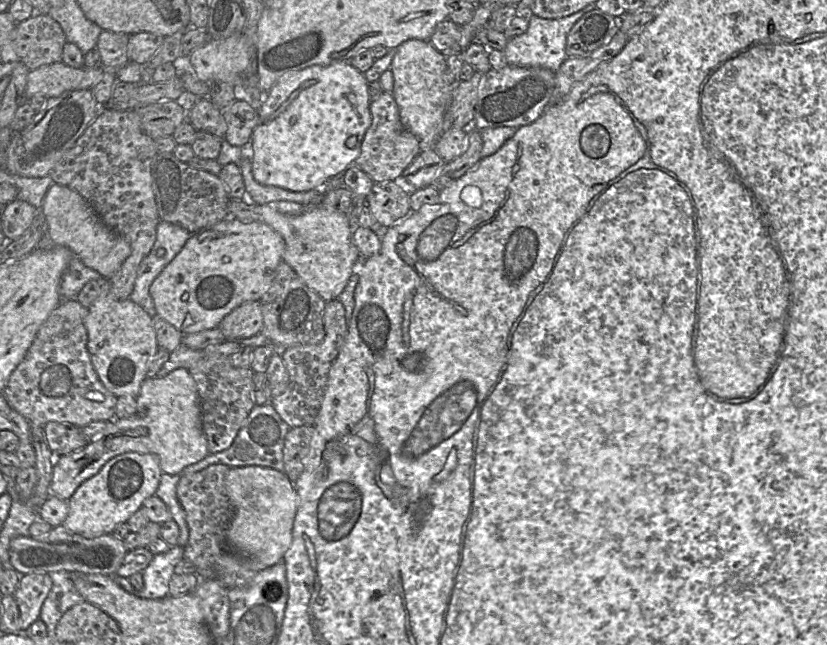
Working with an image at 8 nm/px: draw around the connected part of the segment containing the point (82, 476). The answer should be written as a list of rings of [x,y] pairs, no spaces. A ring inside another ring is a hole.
[[[177,368],[164,377],[146,378],[136,401],[137,411],[133,416],[108,420],[110,424],[98,439],[78,451],[56,456],[50,484],[52,495],[68,501],[77,488],[96,475],[106,462],[127,452],[155,455],[162,473],[170,475],[181,475],[185,467],[209,454],[198,388],[188,369]]]

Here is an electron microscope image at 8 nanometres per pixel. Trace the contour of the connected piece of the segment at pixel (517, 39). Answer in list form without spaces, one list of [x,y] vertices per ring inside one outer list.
[[[595,3],[588,4],[582,10],[559,19],[545,19],[545,18],[540,18],[538,16],[535,16],[533,14],[518,14],[518,15],[527,15],[529,24],[527,30],[523,34],[508,39],[507,45],[504,49],[504,54],[508,65],[523,66],[523,67],[543,67],[553,72],[556,72],[567,57],[566,39],[569,31],[571,30],[572,26],[585,13],[588,13],[593,9],[596,9]]]

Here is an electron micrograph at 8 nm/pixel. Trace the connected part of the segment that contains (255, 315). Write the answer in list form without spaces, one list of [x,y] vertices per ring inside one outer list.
[[[250,301],[232,309],[219,323],[218,328],[226,340],[240,340],[261,332],[263,314],[260,301]]]

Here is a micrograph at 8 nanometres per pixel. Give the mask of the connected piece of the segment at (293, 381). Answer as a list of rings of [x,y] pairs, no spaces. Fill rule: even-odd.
[[[337,300],[326,302],[323,314],[324,339],[314,345],[295,345],[282,352],[282,359],[289,374],[285,391],[270,399],[270,404],[291,428],[314,425],[323,401],[329,372],[345,341],[348,328],[343,305]]]

